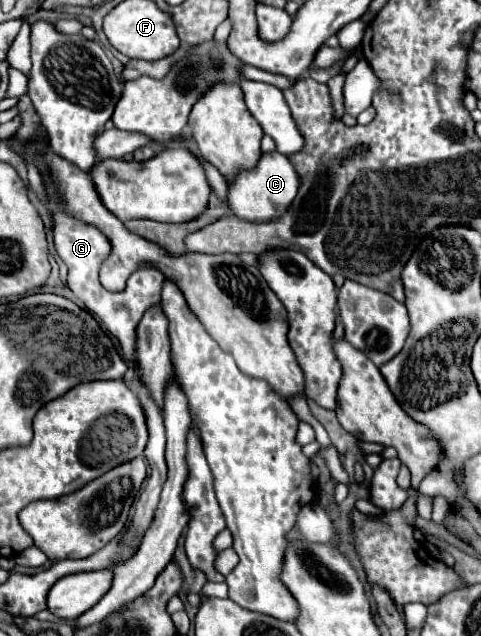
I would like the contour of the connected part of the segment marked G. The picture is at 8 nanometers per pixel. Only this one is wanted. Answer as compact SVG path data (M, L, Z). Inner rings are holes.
M45 179L45 193L47 193L47 201L53 209L53 217L55 217L55 231L53 231L53 245L57 255L61 257L61 261L67 265L69 269L69 279L67 285L69 289L85 303L85 307L95 313L105 329L117 337L117 341L123 347L123 357L131 363L131 345L135 345L135 325L139 325L143 313L147 309L151 309L151 305L159 305L161 303L161 287L163 287L163 275L149 267L149 269L137 269L129 279L127 279L127 287L125 291L119 293L111 293L107 291L101 283L99 283L99 267L103 263L103 259L107 259L109 255L109 241L107 237L103 237L103 233L99 233L99 229L95 229L93 225L87 225L83 221L77 221L73 217L69 217L63 207L57 203L55 199L55 189L53 185Z

